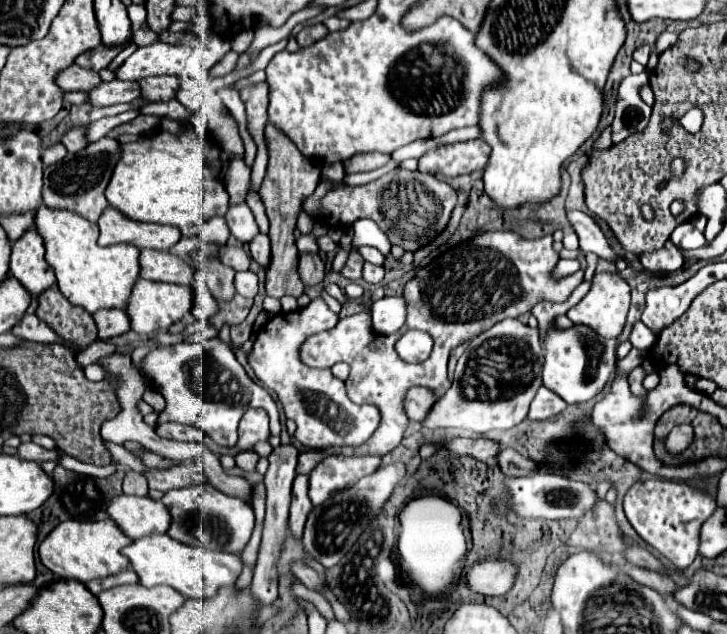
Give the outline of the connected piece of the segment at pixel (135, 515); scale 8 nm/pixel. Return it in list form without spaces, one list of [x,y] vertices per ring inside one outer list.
[[[115,495],[105,511],[109,519],[113,519],[113,523],[133,541],[155,533],[165,533],[169,527],[165,505],[149,497]]]

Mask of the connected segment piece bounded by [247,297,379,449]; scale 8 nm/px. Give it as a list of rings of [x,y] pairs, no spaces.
[[[319,297],[305,309],[293,313],[279,313],[261,327],[257,341],[253,343],[247,361],[257,379],[277,393],[285,417],[297,423],[295,439],[307,449],[327,449],[335,445],[361,445],[379,425],[379,413],[373,413],[373,405],[357,405],[345,393],[345,383],[331,375],[331,369],[307,367],[299,357],[299,347],[307,337],[333,329],[339,315],[329,311],[327,303]]]

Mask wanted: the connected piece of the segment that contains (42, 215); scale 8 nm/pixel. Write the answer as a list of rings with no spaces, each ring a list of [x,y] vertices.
[[[41,205],[35,213],[35,231],[43,237],[45,259],[53,267],[61,293],[87,313],[97,309],[125,309],[133,283],[139,277],[139,249],[127,243],[109,247],[97,245],[97,223],[91,223],[67,209],[49,209]]]

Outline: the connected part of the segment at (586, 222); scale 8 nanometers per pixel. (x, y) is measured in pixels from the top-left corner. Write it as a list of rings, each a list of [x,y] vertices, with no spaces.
[[[569,211],[567,217],[569,217],[575,233],[579,235],[579,245],[581,245],[583,253],[600,253],[606,255],[607,260],[615,263],[624,259],[607,245],[607,239],[601,233],[599,225],[593,219],[589,219],[585,213],[581,213],[581,211]]]

